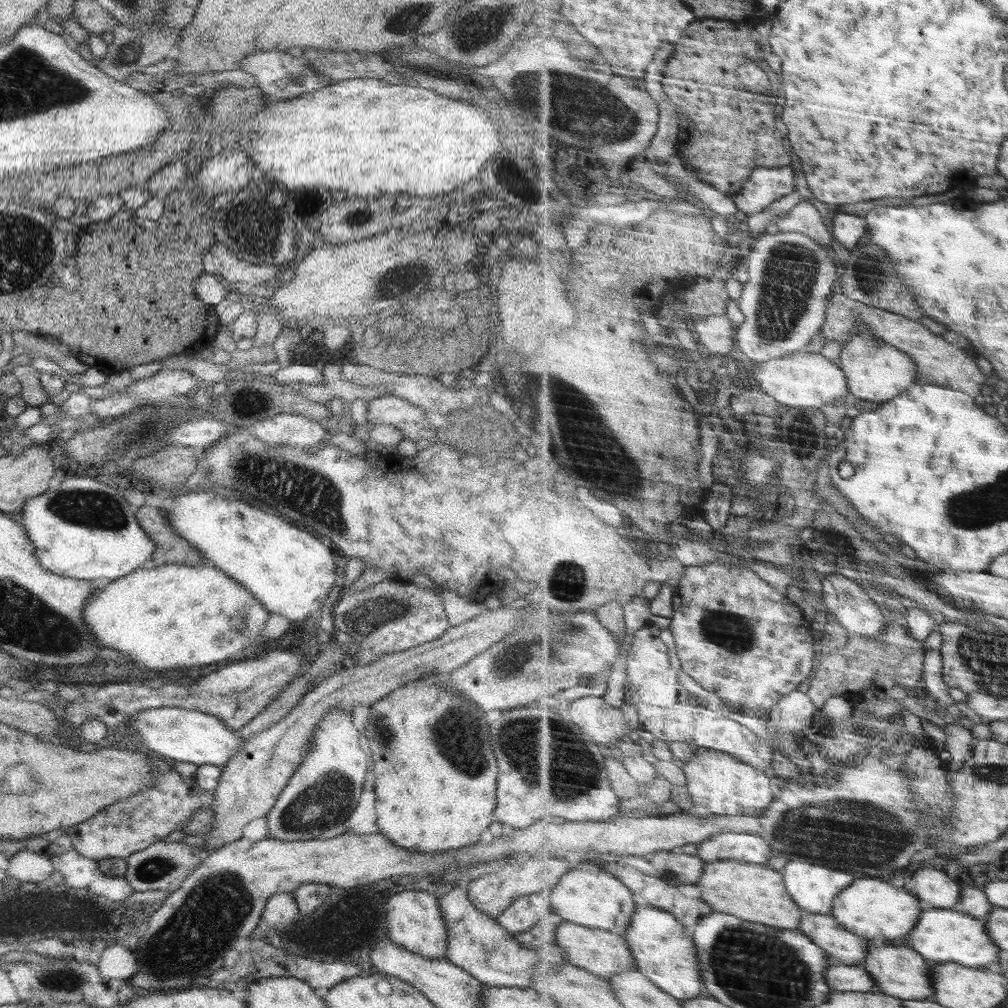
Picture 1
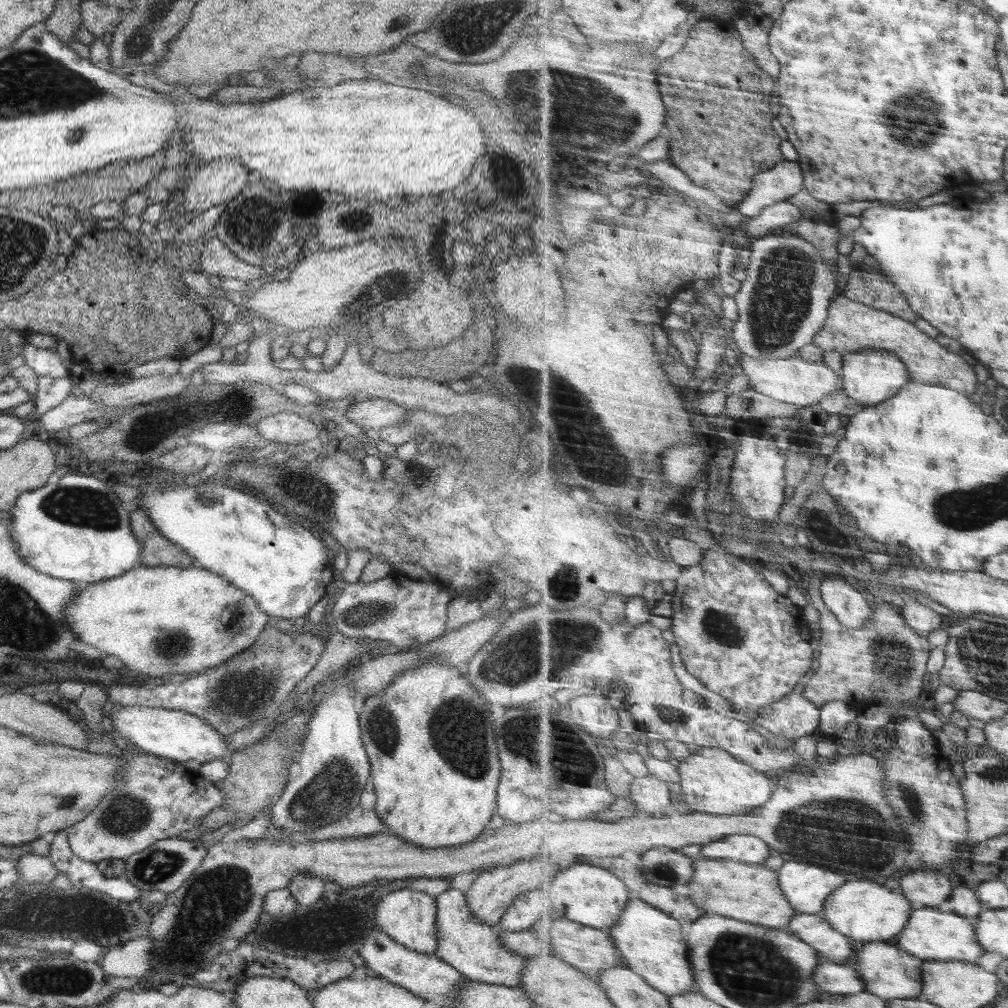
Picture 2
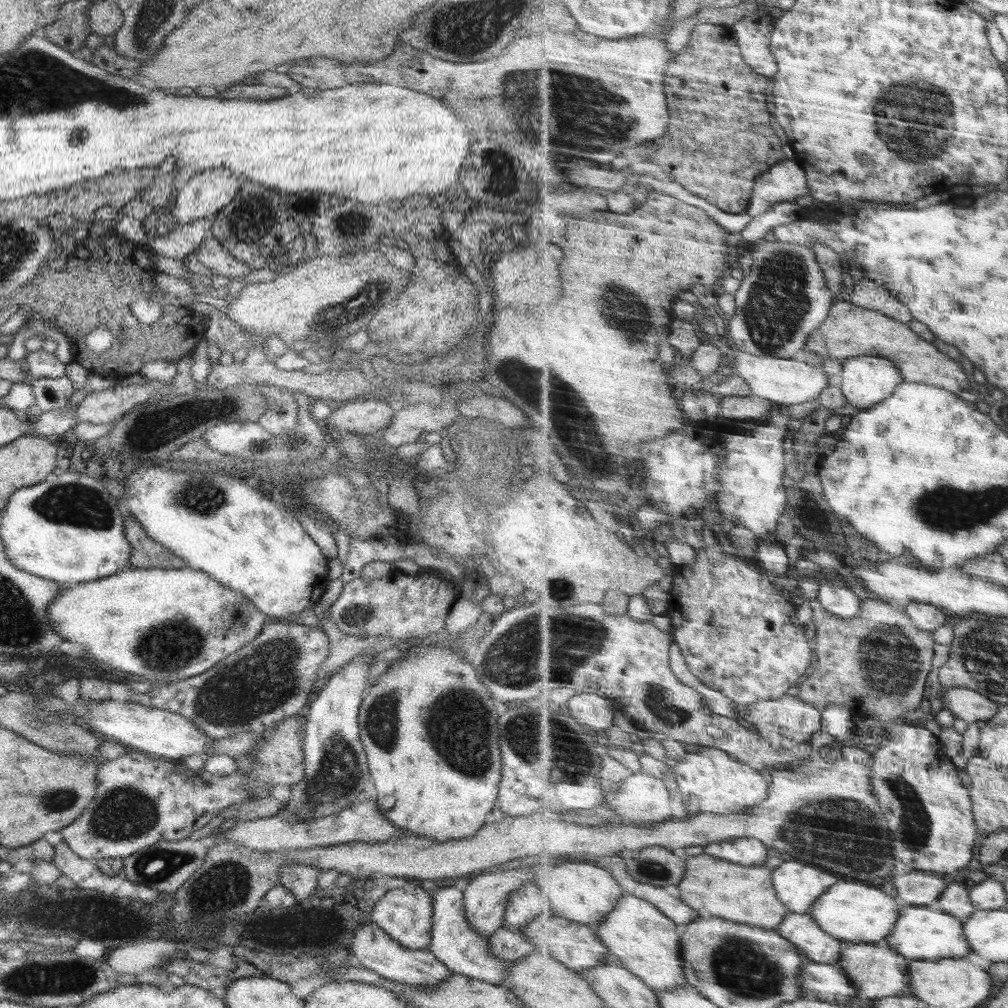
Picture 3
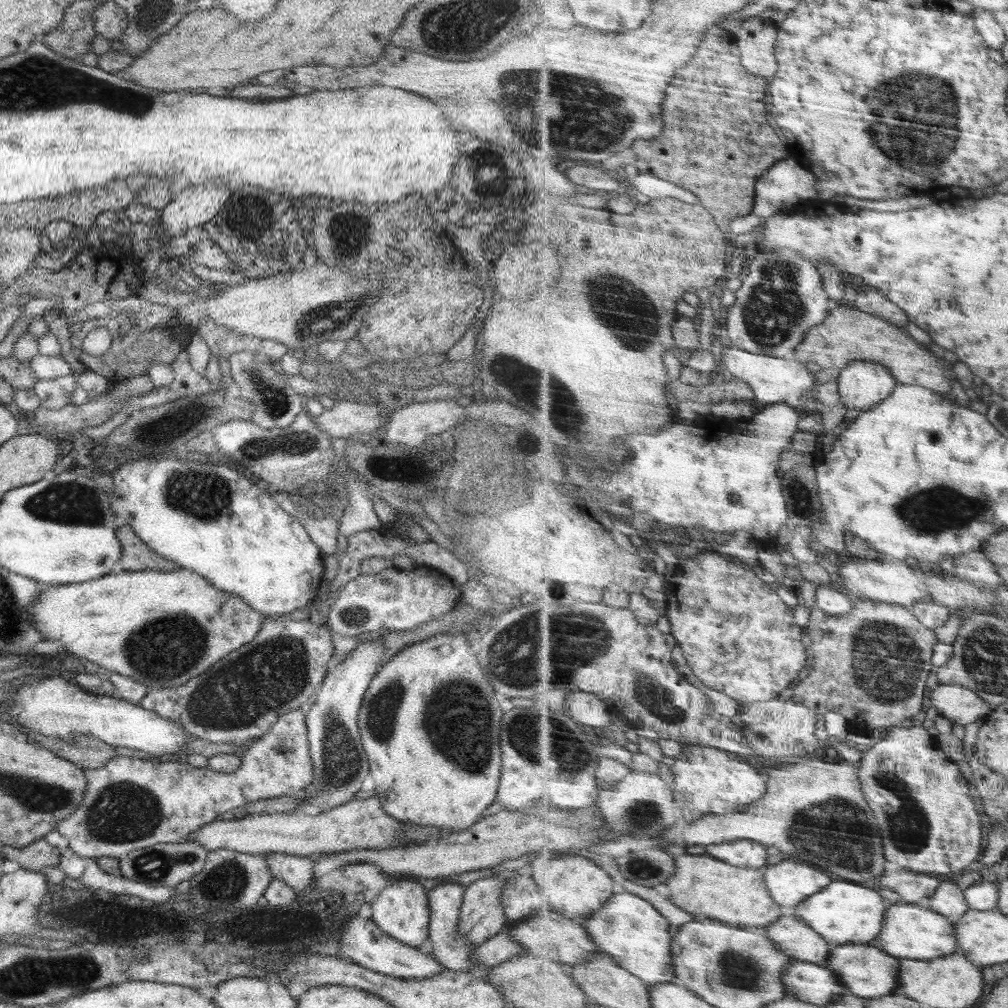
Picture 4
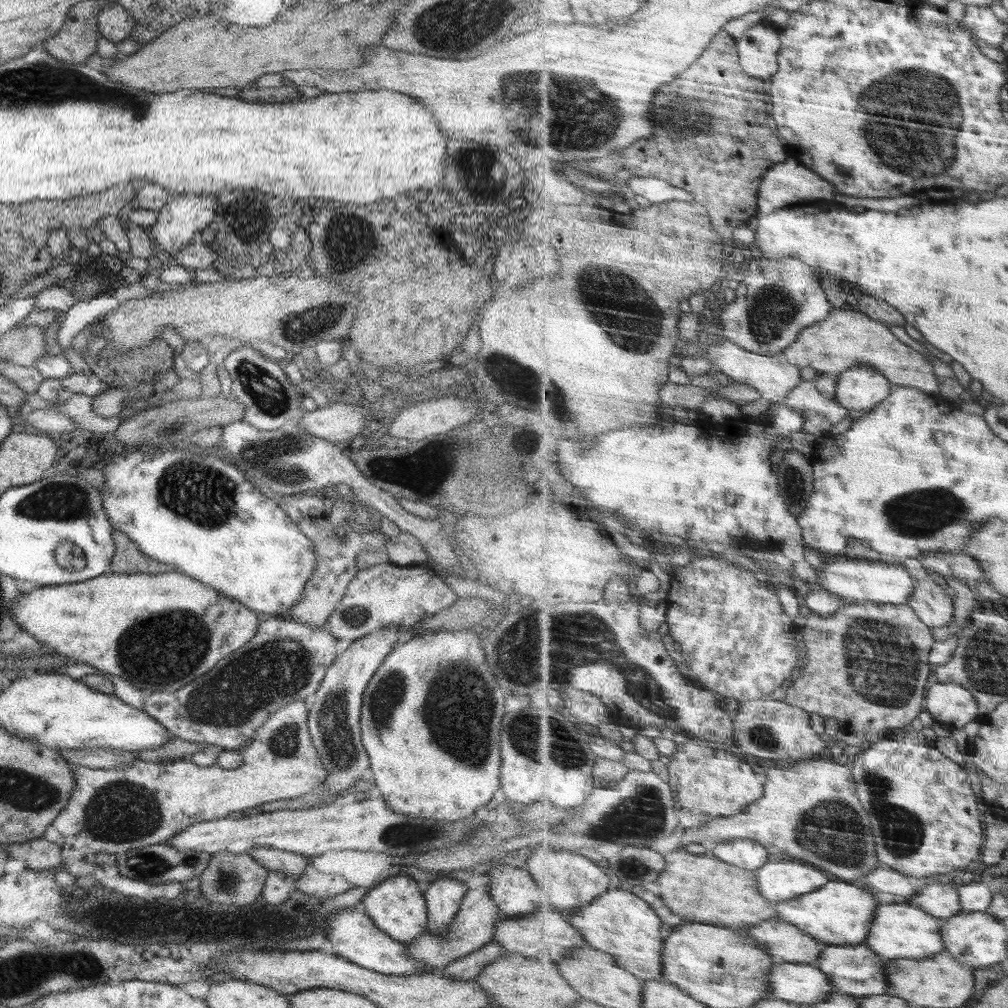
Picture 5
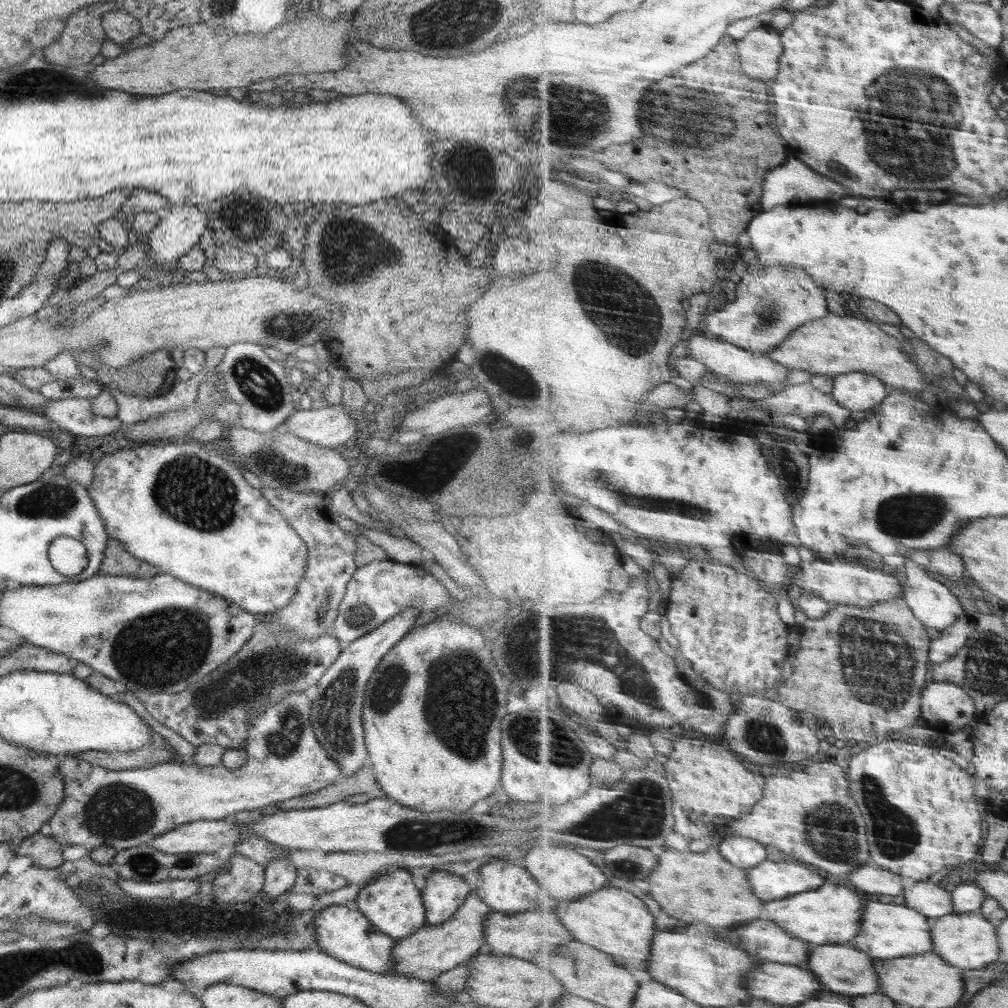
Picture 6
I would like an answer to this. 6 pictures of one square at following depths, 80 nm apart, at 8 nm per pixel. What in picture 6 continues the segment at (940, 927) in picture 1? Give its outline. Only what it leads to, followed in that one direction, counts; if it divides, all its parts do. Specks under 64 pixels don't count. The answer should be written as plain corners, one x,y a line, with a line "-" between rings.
870,901
865,908
864,930
852,941
856,948
868,952
874,959
897,959
912,955
926,955
936,948
933,928
938,919
926,916
926,913
910,908
905,903
884,903

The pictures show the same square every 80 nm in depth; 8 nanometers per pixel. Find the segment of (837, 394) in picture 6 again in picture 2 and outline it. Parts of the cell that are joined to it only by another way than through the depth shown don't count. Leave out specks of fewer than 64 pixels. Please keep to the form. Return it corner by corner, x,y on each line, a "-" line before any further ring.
871,349
853,352
844,357
842,370
844,378
844,392
855,399
858,404
866,404
865,407
886,403
896,396
902,387
912,382
912,373
909,365
898,356
896,352
889,350

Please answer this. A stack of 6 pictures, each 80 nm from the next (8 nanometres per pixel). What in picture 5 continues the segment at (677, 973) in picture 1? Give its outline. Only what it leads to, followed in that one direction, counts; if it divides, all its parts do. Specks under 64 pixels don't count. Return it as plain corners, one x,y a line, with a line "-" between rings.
615,886
592,904
576,909
568,919
590,945
613,954
625,969
646,981
664,980
664,922
654,907
629,887

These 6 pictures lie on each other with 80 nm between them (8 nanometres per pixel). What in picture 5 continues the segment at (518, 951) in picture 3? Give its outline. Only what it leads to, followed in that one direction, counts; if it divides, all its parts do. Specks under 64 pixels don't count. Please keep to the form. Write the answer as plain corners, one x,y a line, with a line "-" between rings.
491,941
486,946
462,958
450,961
450,964
447,964
441,972
443,976
452,980
471,980
477,977
479,972
482,972
483,966
506,954
508,952
503,946

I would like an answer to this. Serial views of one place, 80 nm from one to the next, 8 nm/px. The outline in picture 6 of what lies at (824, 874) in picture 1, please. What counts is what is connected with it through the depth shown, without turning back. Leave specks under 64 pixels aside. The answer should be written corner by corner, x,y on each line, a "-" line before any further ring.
770,860
750,870
754,892
766,902
810,892
824,886
826,878
814,866
792,860

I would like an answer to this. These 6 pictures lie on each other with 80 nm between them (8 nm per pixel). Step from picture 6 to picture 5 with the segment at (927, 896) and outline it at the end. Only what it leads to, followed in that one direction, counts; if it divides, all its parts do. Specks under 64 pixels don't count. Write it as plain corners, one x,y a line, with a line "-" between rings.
928,884
926,888
920,889
915,897
909,900
926,912
938,918
952,918
964,912
962,908
960,891
952,884

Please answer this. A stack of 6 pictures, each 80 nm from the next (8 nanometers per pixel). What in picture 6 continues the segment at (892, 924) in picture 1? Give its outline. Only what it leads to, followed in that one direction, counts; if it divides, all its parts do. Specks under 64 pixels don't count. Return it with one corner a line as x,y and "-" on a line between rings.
826,884
810,892
766,902
769,911
767,919
778,922
793,936
814,945
848,945
864,930
865,908
869,902
864,898
864,892
853,886

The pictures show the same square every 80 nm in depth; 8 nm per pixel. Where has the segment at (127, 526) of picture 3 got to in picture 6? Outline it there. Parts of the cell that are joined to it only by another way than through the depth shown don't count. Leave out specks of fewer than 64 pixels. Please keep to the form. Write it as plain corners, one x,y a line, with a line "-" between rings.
112,536
108,539
98,574
110,574
110,576
142,576
142,578
148,578
148,576
160,574
160,570
154,568
152,564
148,564
129,554
123,547
123,544

